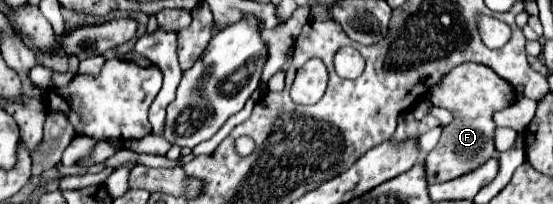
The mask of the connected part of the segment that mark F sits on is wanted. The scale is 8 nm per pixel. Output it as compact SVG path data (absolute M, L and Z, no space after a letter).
M461 63L443 77L439 87L433 87L429 91L429 99L431 103L445 107L453 113L453 121L443 127L437 147L427 153L423 163L427 181L443 183L461 177L465 173L471 173L477 167L481 167L485 161L495 157L493 113L513 105L517 93L505 79L495 75L495 71L491 71L489 67L483 67L479 63Z

